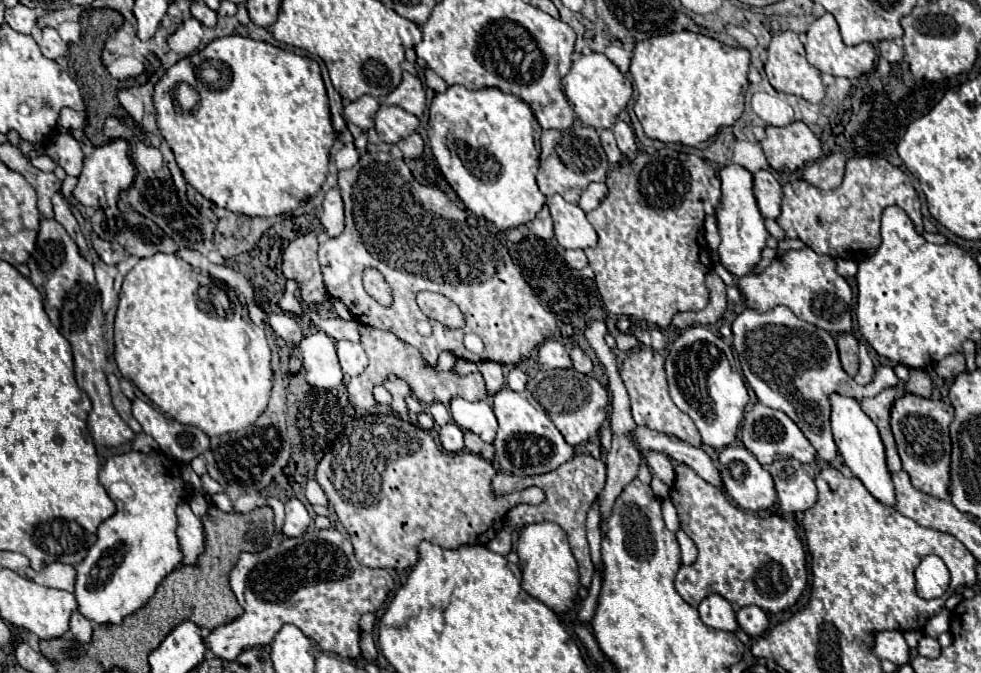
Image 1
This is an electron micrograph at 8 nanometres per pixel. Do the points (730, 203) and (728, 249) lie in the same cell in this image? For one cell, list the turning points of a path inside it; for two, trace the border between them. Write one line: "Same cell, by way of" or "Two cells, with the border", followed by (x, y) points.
Same cell, by way of (731, 244)

